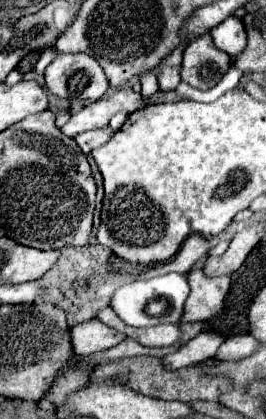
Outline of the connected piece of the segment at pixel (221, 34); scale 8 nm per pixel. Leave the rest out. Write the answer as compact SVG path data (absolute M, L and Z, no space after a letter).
M227 18L223 20L219 26L215 26L211 32L211 38L213 38L213 44L227 52L231 58L239 56L243 50L245 50L245 44L247 44L247 34L245 34L245 28L243 28L243 22L239 18Z

